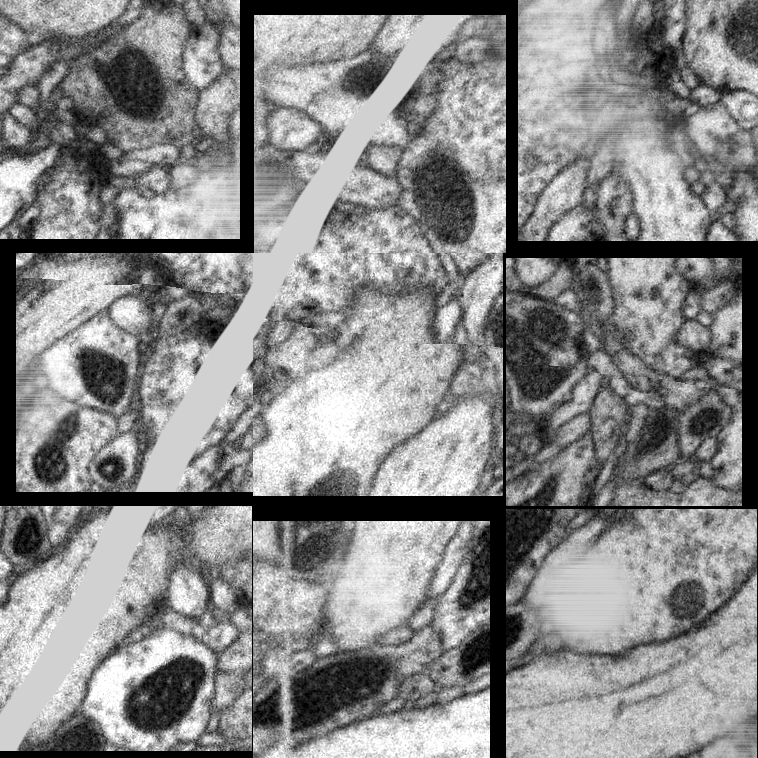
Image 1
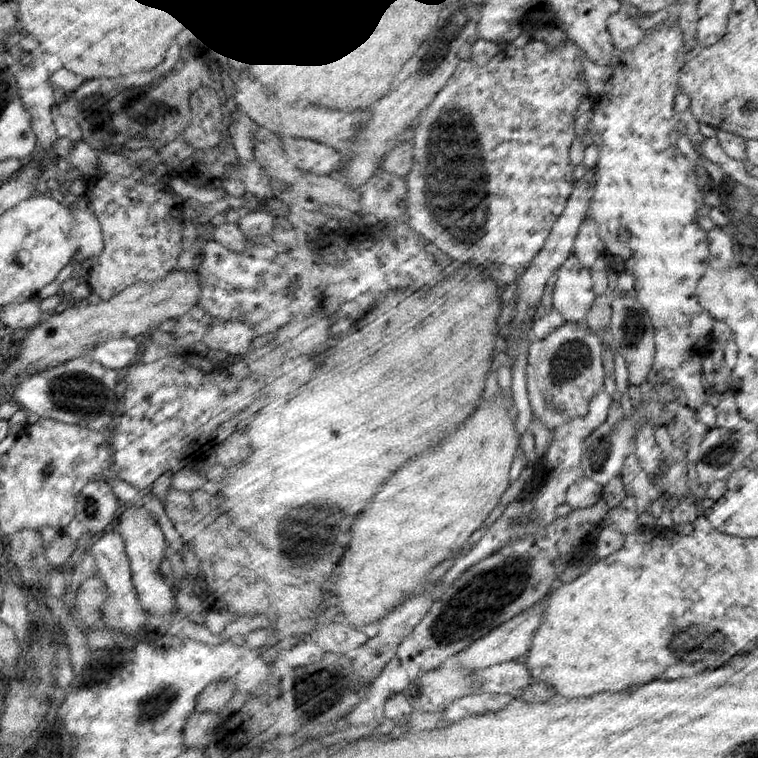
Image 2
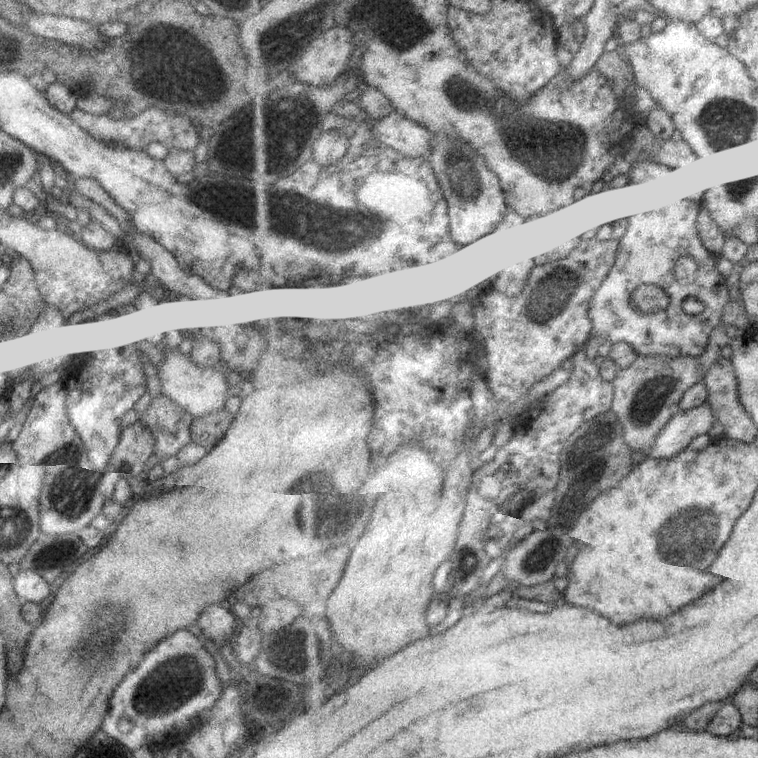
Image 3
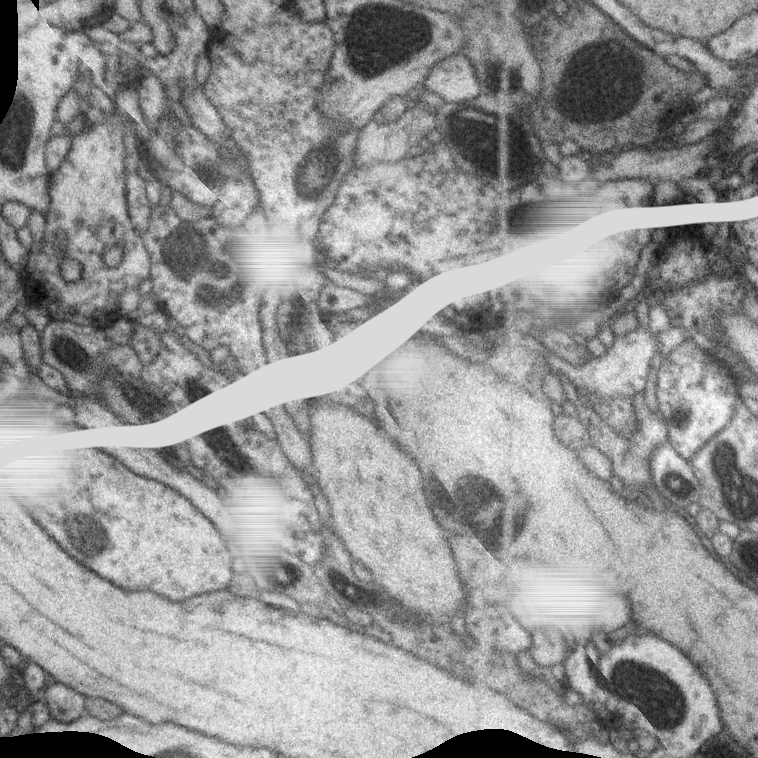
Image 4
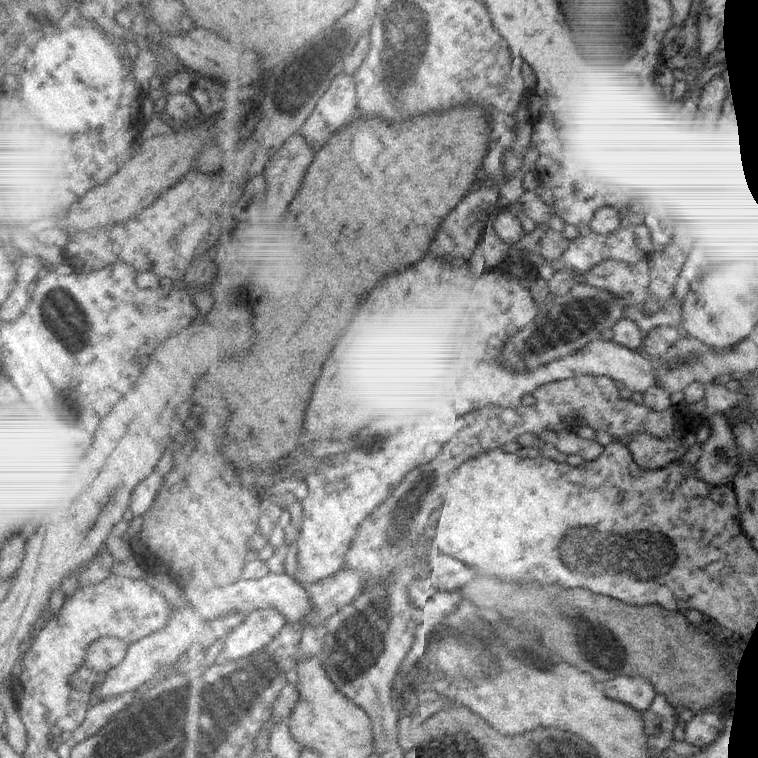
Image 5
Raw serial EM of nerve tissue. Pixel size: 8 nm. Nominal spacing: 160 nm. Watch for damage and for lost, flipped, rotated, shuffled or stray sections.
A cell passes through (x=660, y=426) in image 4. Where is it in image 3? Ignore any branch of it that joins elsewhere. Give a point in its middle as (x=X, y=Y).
(x=170, y=426)

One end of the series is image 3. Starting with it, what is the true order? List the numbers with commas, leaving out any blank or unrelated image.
3, 4, 1, 2, 5

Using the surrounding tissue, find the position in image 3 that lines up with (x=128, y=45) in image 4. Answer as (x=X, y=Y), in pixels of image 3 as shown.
(x=629, y=29)

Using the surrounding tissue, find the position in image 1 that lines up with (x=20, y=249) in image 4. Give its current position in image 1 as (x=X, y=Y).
(x=716, y=333)

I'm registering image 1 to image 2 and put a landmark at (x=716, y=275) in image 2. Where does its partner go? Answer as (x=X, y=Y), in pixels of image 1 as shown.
(x=717, y=235)

